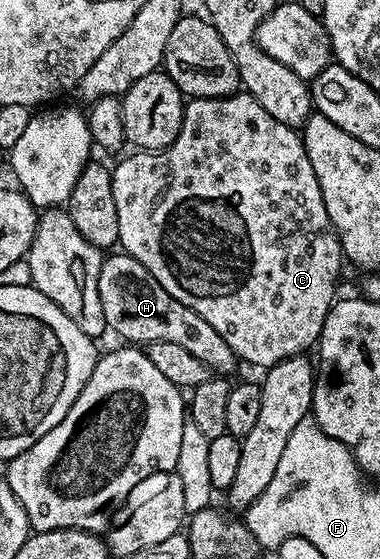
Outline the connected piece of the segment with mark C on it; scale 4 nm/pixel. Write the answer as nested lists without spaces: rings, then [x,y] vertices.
[[[245,93],[225,95],[222,99],[191,98],[184,109],[182,128],[176,141],[164,151],[153,153],[134,153],[127,159],[122,159],[112,167],[112,195],[116,197],[116,217],[120,221],[118,243],[125,254],[131,255],[176,301],[188,305],[232,349],[232,353],[239,360],[251,363],[254,367],[269,369],[275,367],[293,355],[300,355],[317,344],[322,336],[324,321],[328,317],[330,308],[336,302],[334,290],[338,287],[338,274],[342,271],[344,256],[342,242],[338,239],[336,229],[328,217],[328,209],[324,205],[324,197],[320,193],[320,185],[316,181],[316,173],[312,169],[312,161],[308,161],[308,153],[302,144],[302,136],[297,130],[272,117],[272,113],[264,113],[264,109],[252,96]]]

